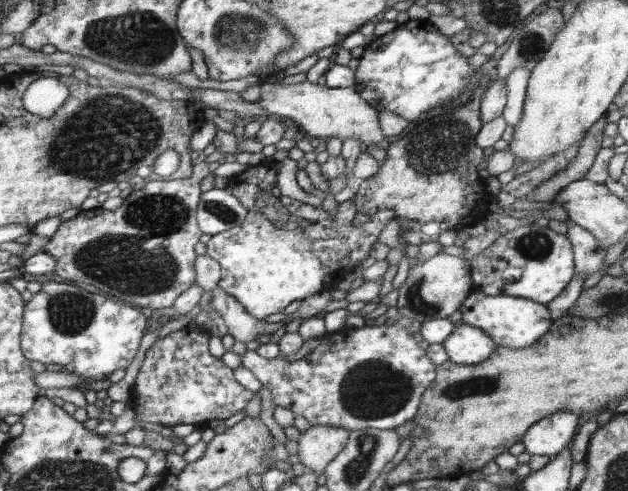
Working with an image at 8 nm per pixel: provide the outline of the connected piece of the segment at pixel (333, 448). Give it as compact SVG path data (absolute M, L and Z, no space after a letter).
M312 424L297 441L299 461L319 473L347 447L350 431L331 425Z

